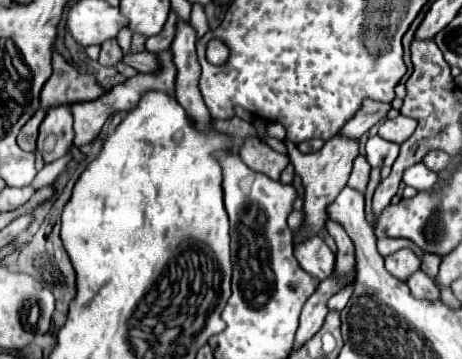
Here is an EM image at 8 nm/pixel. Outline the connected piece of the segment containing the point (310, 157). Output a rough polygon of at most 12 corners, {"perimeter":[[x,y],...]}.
{"perimeter":[[335,134],[301,154],[285,138],[305,186],[305,228],[317,234],[325,208],[347,184],[359,140]]}

